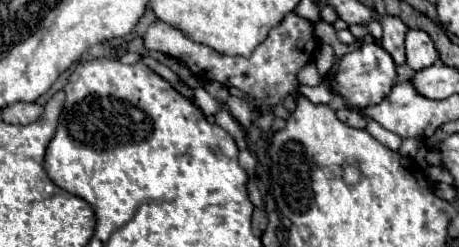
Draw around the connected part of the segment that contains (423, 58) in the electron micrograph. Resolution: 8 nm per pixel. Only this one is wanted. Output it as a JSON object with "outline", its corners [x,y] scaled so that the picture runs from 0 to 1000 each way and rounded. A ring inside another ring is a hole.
{"outline":[[[895,117],[882,158],[882,198],[887,198],[887,263],[904,287],[939,271],[948,263],[948,247],[956,247],[956,215],[948,206],[948,182],[926,126]]]}

